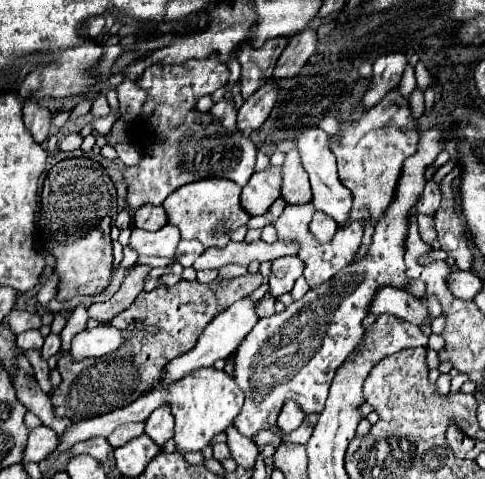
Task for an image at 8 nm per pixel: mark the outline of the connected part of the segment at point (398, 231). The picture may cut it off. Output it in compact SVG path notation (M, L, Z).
M448 117L422 133L420 149L408 161L404 161L404 173L400 173L400 185L396 185L396 201L388 205L388 213L380 217L380 225L374 229L372 243L366 257L346 265L324 285L316 287L316 295L304 295L288 305L282 313L260 319L254 329L244 337L236 351L234 377L240 389L246 393L242 411L236 415L234 425L240 433L254 441L256 433L276 425L276 419L288 399L306 413L322 413L330 383L336 371L350 355L356 355L364 343L364 317L370 313L372 297L378 289L390 285L408 291L412 297L422 299L424 283L408 281L404 265L404 237L408 237L408 213L412 213L424 191L426 169L436 161L438 153L452 139L456 119Z

